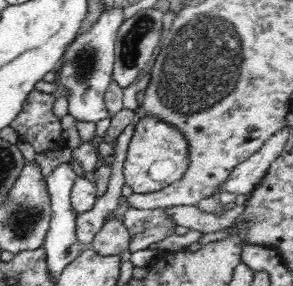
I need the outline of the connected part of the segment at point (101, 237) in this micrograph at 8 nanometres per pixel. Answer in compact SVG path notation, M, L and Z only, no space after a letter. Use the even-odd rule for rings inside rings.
M118 212L107 217L89 246L97 254L108 256L125 251L125 249L128 249L129 244L129 230L125 227L121 213Z

